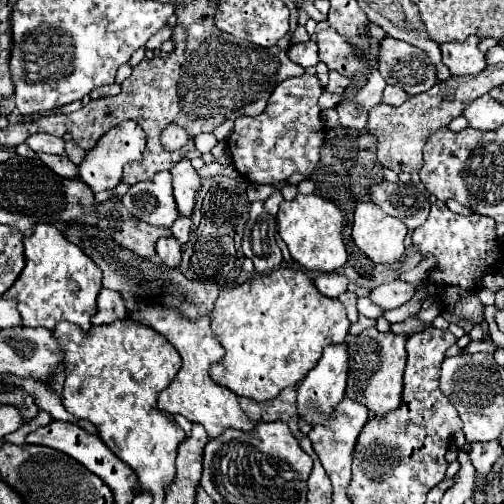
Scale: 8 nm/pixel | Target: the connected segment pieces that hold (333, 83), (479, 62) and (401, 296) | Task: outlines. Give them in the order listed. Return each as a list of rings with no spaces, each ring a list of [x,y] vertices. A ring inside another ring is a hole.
[[[329,71],[329,83],[327,83],[327,87],[325,87],[327,93],[339,93],[339,95],[341,95],[347,85],[349,85],[349,79],[347,79],[347,77],[343,77],[343,75],[337,73],[337,71]]]
[[[469,37],[463,43],[441,45],[443,63],[453,75],[477,75],[485,69],[485,57],[479,51],[479,37]]]
[[[395,279],[391,283],[385,283],[385,285],[379,285],[371,291],[369,299],[379,305],[383,311],[387,309],[395,309],[395,307],[401,307],[403,303],[407,303],[411,297],[415,295],[415,287],[409,285],[409,283],[403,283],[401,279]]]

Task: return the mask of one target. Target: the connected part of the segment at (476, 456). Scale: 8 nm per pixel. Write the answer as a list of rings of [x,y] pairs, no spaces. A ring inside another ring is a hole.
[[[475,441],[471,449],[473,449],[471,461],[473,461],[477,473],[481,473],[481,475],[487,475],[497,458],[503,454],[503,447],[499,445],[499,441],[491,441],[491,443]]]

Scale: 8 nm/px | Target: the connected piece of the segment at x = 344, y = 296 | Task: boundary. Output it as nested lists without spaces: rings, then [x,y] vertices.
[[[345,291],[345,293],[341,293],[341,297],[337,297],[337,299],[345,305],[349,321],[355,323],[355,321],[357,321],[357,295],[355,295],[353,291]]]

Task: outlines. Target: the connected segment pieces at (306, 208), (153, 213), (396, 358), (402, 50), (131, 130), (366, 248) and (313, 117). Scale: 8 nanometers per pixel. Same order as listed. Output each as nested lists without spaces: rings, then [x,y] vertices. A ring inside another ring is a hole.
[[[297,195],[293,201],[283,201],[277,213],[277,227],[281,239],[287,243],[293,261],[309,271],[333,273],[347,263],[347,251],[341,237],[343,215],[337,205],[319,195]]]
[[[161,171],[157,177],[133,185],[121,197],[121,203],[133,217],[157,227],[171,227],[179,217],[169,171]]]
[[[375,327],[365,329],[363,333],[349,337],[347,353],[349,353],[349,377],[347,377],[347,397],[365,405],[373,415],[381,417],[389,411],[401,407],[401,391],[403,391],[403,371],[405,371],[405,335],[395,335],[391,331],[381,333]]]
[[[385,37],[379,57],[379,73],[387,85],[401,87],[409,95],[419,95],[437,83],[433,61],[429,61],[429,55],[415,45]]]
[[[123,121],[121,125],[107,131],[93,149],[85,151],[85,157],[79,165],[79,179],[85,181],[95,193],[113,189],[121,181],[123,167],[127,163],[139,161],[143,157],[143,151],[145,151],[145,131],[135,121]]]
[[[359,203],[353,217],[353,241],[375,263],[395,263],[401,259],[405,247],[403,239],[407,227],[395,217],[383,213],[375,203]]]
[[[305,73],[301,77],[291,77],[291,79],[281,81],[281,85],[277,85],[277,89],[269,97],[269,103],[261,115],[235,119],[235,129],[227,141],[227,149],[229,149],[233,165],[241,177],[245,177],[249,183],[271,185],[271,183],[285,181],[293,173],[301,173],[303,177],[309,177],[313,173],[313,169],[319,161],[319,147],[325,141],[325,129],[321,123],[321,109],[317,107],[317,99],[321,93],[323,93],[323,87],[321,87],[317,75]]]

